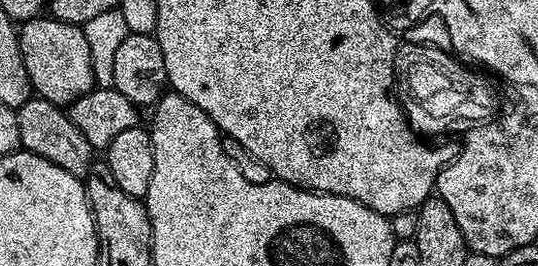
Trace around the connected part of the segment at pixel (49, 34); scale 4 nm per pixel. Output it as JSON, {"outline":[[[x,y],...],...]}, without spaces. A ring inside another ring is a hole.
{"outline":[[[37,16],[19,27],[20,51],[22,64],[26,64],[26,72],[32,81],[33,91],[39,97],[50,100],[61,108],[71,106],[74,100],[86,96],[96,86],[96,67],[90,52],[90,44],[84,35],[83,26],[75,26],[51,16]]]}

